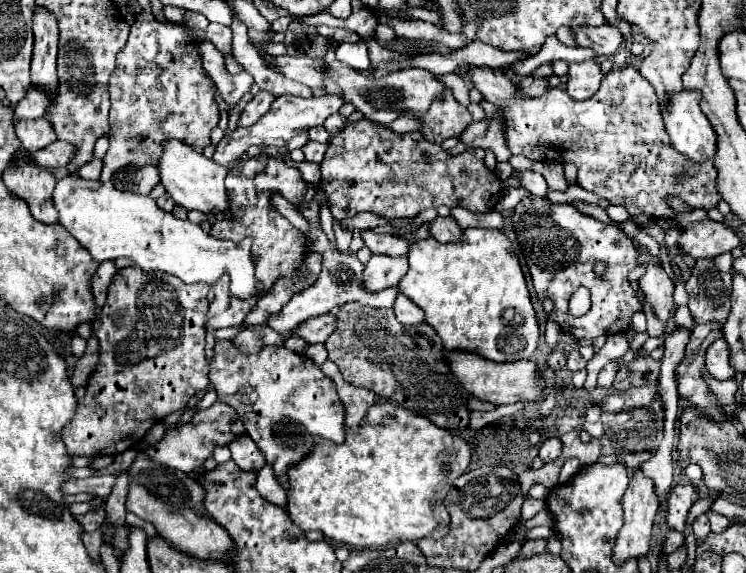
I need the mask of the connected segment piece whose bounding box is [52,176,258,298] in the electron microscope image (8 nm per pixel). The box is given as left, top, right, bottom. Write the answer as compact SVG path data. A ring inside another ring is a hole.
M78 176L58 180L52 202L58 210L58 224L64 226L98 262L126 256L146 272L168 272L188 284L214 284L224 272L228 272L232 278L230 292L236 298L252 298L258 294L248 238L238 244L210 238L200 224L174 218L170 212L160 210L150 196L126 194L114 190L110 184L84 180Z

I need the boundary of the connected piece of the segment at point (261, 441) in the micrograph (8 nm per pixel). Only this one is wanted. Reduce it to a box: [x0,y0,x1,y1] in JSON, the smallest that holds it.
[208,340,344,486]

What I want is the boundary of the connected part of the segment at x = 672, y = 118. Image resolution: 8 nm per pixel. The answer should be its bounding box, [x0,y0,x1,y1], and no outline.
[664,90,716,164]

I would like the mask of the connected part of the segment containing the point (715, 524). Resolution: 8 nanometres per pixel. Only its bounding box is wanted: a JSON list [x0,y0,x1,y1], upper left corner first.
[708,510,730,532]

